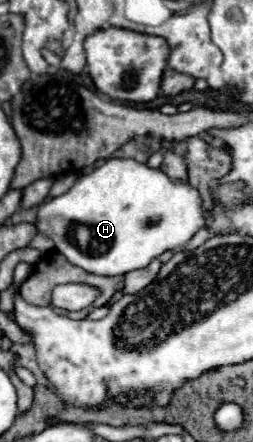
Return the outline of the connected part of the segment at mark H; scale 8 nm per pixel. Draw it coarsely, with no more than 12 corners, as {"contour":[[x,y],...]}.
{"contour":[[110,158],[36,228],[100,276],[146,268],[208,222],[198,190]]}

